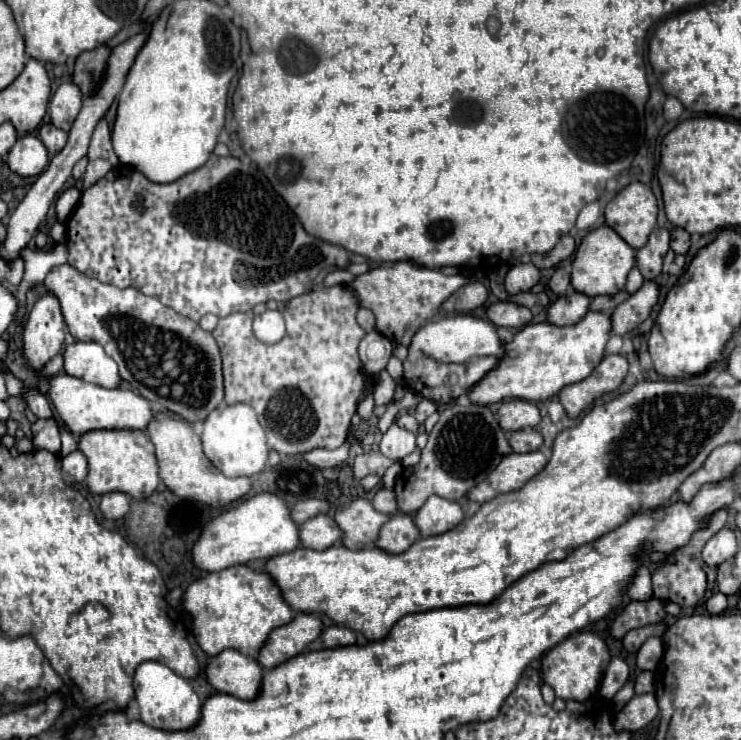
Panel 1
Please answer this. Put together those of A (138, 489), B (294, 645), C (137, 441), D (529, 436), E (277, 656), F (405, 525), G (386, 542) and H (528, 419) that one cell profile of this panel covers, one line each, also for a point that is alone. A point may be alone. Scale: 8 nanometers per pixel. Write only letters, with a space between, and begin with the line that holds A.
A C
B E
D
F G
H

